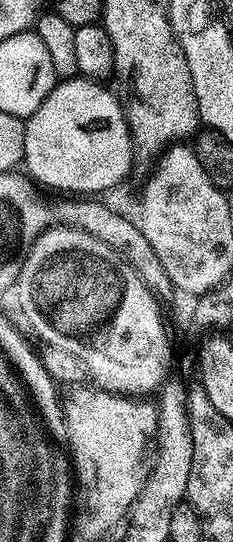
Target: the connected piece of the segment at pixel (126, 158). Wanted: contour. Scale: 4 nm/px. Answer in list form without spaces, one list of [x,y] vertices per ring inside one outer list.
[[[77,75],[61,80],[56,88],[52,90],[49,97],[44,100],[38,107],[38,111],[34,111],[32,116],[27,118],[24,130],[26,131],[26,147],[24,148],[23,168],[26,170],[27,176],[33,182],[39,183],[41,186],[47,187],[49,190],[69,189],[72,195],[100,195],[103,189],[112,189],[132,167],[132,155],[134,156],[134,148],[132,144],[131,131],[128,128],[128,120],[125,117],[125,106],[122,104],[121,98],[115,92],[111,93],[104,85],[99,85],[99,80],[89,79],[84,75]]]

